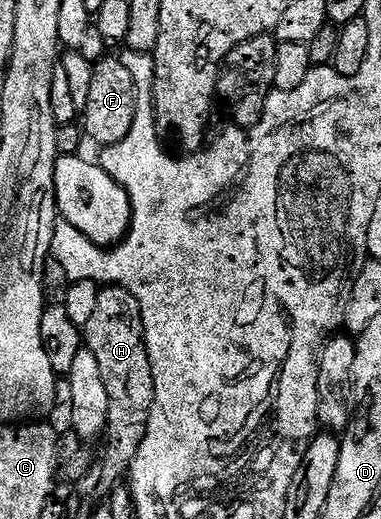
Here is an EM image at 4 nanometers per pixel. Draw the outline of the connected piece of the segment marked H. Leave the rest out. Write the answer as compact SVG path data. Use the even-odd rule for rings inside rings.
M107 285L99 289L96 312L84 327L84 342L96 356L104 388L108 388L108 420L104 435L106 455L103 458L101 455L97 474L99 473L99 488L103 492L109 492L121 483L118 482L121 478L123 481L129 475L146 435L146 425L154 403L154 377L146 351L146 335L142 333L142 313L136 296L132 296L132 292L122 286Z

